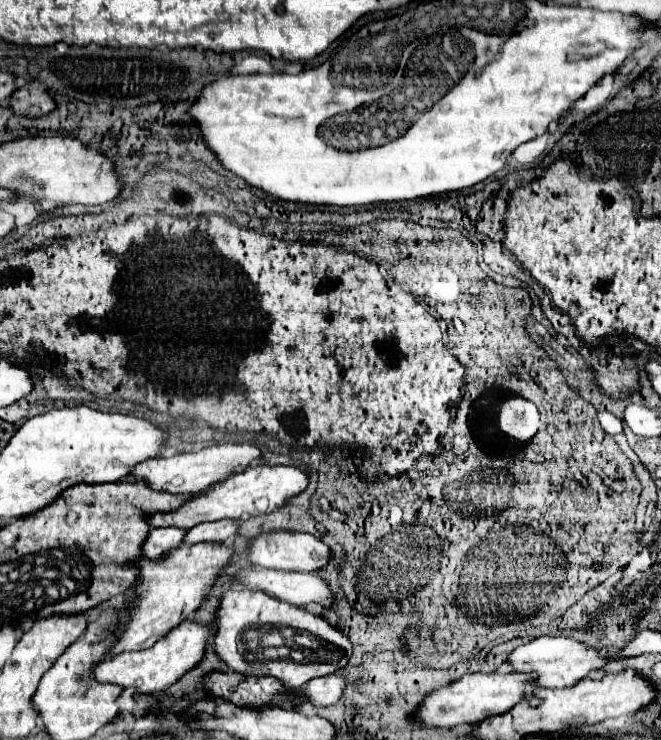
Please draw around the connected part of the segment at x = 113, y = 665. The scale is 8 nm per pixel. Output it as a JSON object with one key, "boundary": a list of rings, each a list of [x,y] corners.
{"boundary":[[[182,620],[178,628],[172,628],[152,648],[120,654],[120,658],[108,658],[108,660],[96,664],[92,668],[92,676],[100,684],[118,684],[122,688],[136,688],[142,694],[166,690],[170,684],[180,680],[182,674],[186,674],[194,664],[200,662],[208,636],[210,636],[210,632],[206,626]]]}

